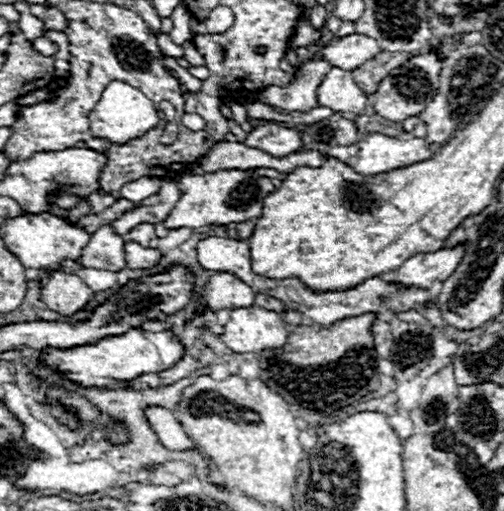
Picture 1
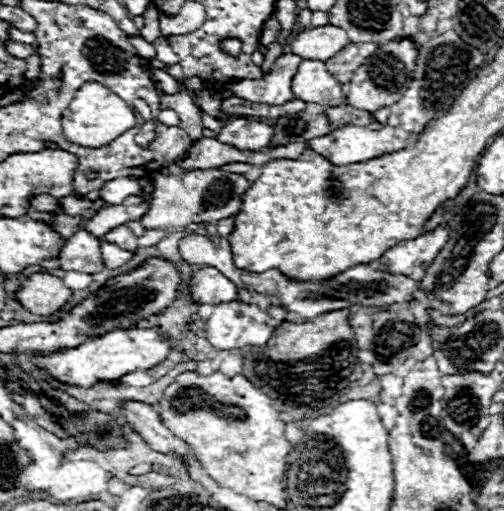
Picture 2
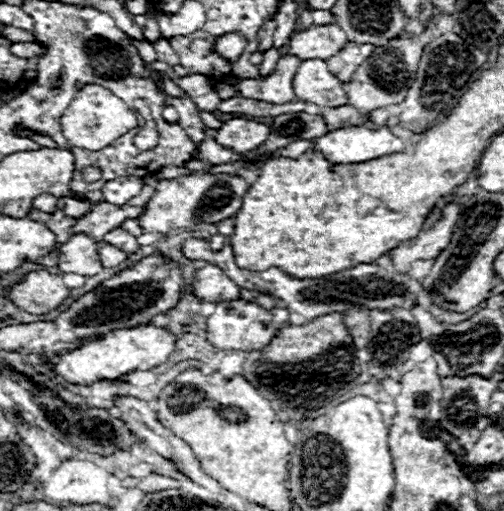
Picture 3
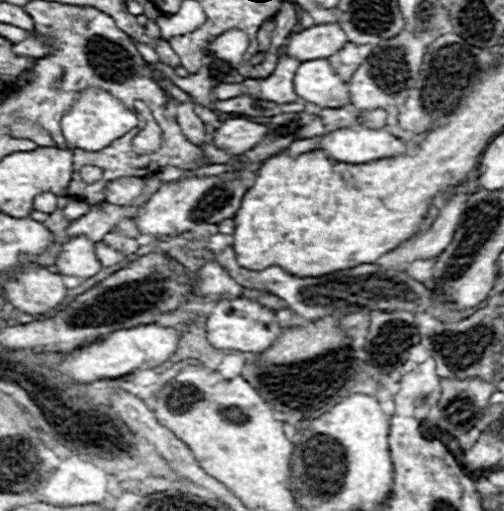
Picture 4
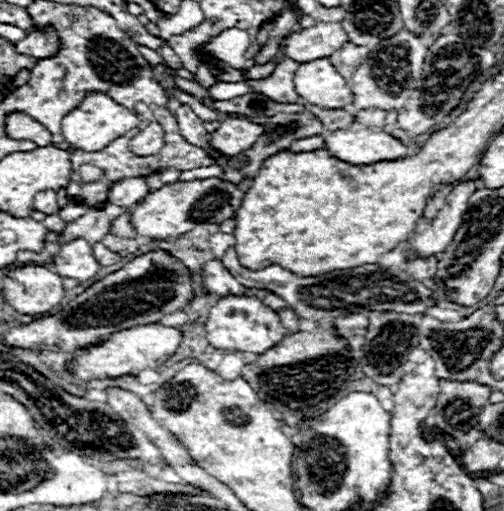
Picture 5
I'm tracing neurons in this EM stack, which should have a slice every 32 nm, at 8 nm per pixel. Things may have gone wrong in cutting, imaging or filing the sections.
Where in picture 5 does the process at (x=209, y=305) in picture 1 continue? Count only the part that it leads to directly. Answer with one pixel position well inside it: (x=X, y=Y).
(x=216, y=279)

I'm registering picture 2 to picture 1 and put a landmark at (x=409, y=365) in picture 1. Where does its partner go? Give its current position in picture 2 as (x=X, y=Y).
(x=392, y=354)

